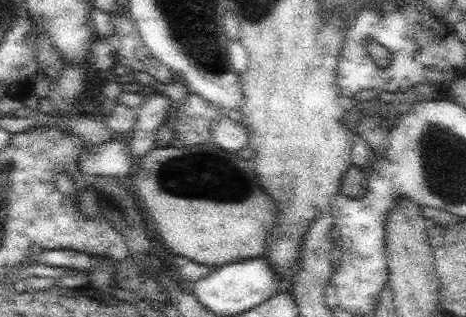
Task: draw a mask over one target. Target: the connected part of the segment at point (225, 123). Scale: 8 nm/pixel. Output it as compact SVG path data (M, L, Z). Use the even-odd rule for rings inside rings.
M227 115L215 119L210 124L213 142L223 150L237 152L249 144L248 132L244 123L232 120Z

